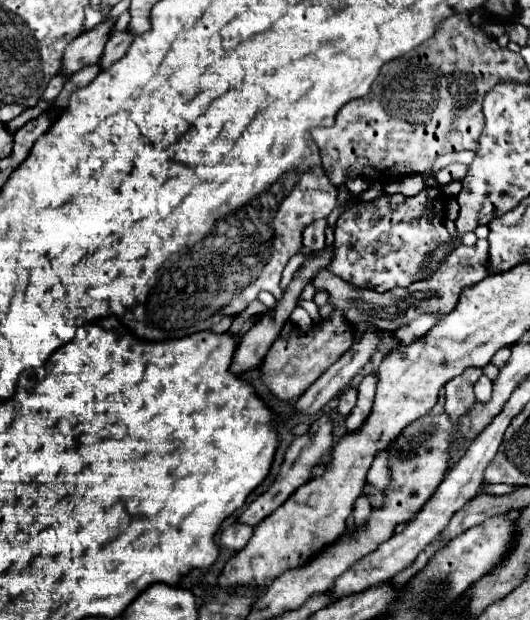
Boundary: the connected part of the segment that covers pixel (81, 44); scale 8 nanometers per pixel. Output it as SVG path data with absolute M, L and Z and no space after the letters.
M98 24L94 26L90 32L80 34L78 38L74 38L74 42L68 44L64 58L62 58L62 74L70 76L74 72L78 72L80 68L92 66L100 60L104 44L110 38L110 28L112 24Z

